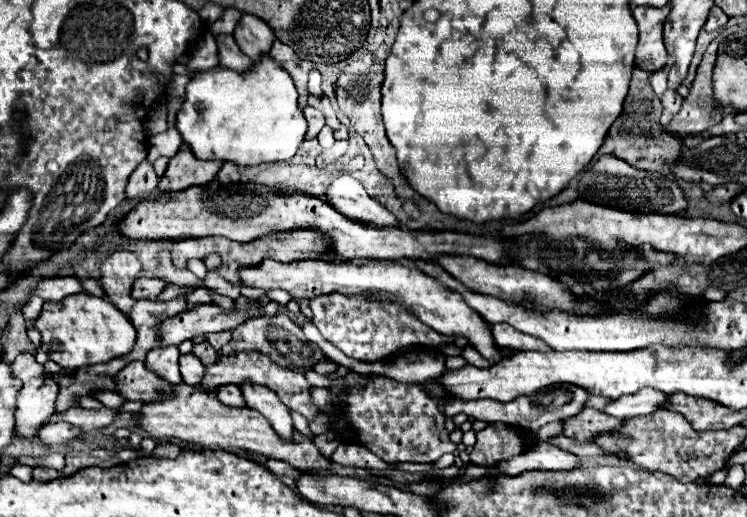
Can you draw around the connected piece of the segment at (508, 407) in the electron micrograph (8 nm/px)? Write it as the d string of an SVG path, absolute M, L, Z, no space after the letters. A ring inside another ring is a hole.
M426 382L424 388L432 398L442 402L446 416L456 416L458 412L464 412L472 420L482 420L482 422L488 422L488 424L496 424L496 422L518 424L518 426L522 426L522 428L526 428L530 432L536 432L538 428L542 428L548 422L566 420L566 418L576 416L582 410L582 406L584 406L584 402L588 398L588 394L582 388L572 386L572 384L554 384L554 386L548 386L548 388L540 390L540 392L536 392L536 394L526 394L526 396L520 396L520 398L516 398L512 402L506 402L506 404L496 402L496 400L488 400L488 398L472 400L472 402L460 402L460 400L454 400L454 398L446 398L438 384L428 384Z

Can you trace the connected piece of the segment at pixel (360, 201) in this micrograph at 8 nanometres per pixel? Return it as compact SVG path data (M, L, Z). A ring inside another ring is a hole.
M338 176L328 190L328 202L354 222L366 222L368 226L398 226L398 218L388 212L378 200L370 198L364 186L352 176Z

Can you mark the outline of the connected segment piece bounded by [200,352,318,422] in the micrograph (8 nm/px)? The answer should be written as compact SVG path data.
M236 352L234 356L220 356L220 360L216 364L206 366L204 378L200 382L200 386L206 392L216 392L220 386L226 386L226 384L234 384L234 386L262 384L262 386L268 386L270 390L274 390L278 394L278 398L282 398L282 402L290 410L300 412L308 422L312 422L318 416L318 406L312 400L312 384L304 378L304 374L294 372L294 370L284 368L284 366L278 366L266 354L260 354L260 352Z

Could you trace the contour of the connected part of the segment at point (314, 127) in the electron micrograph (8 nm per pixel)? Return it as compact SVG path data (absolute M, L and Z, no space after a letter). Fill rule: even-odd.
M306 106L303 109L303 114L308 124L305 139L310 140L316 138L323 128L323 124L326 125L322 112L312 106Z

